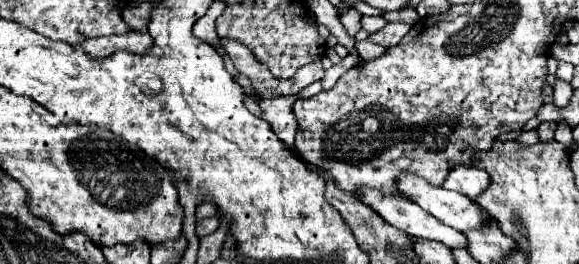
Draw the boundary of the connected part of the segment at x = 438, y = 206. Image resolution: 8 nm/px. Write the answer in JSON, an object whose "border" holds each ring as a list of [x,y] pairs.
{"border":[[[401,173],[397,177],[397,191],[399,195],[407,197],[409,201],[417,203],[421,209],[425,209],[427,213],[431,213],[433,217],[437,217],[441,223],[455,227],[457,231],[467,231],[469,227],[483,227],[483,223],[489,221],[487,211],[483,211],[473,199],[469,199],[467,195],[459,195],[457,191],[447,191],[443,187],[435,187],[431,183],[427,183],[423,177],[413,175],[413,173]]]}

